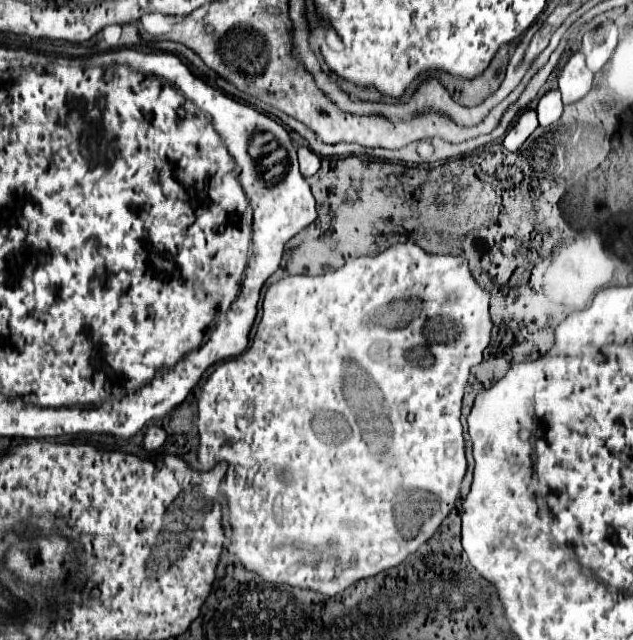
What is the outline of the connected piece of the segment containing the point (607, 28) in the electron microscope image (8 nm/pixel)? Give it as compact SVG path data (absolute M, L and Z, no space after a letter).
M603 21L597 29L583 35L581 53L587 59L587 67L597 73L613 55L617 47L617 25L613 21Z

